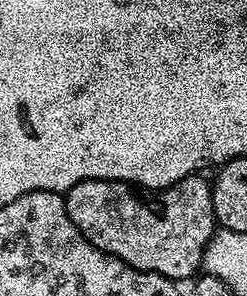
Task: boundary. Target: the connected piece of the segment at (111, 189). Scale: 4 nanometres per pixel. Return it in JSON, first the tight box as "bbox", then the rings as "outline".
{"bbox":[62,173,217,280],"outline":[[[199,173],[190,174],[172,186],[165,186],[148,196],[145,202],[136,195],[139,193],[127,181],[106,178],[81,178],[78,184],[67,187],[62,197],[70,220],[74,220],[78,232],[82,232],[84,239],[94,244],[94,248],[98,248],[103,254],[121,258],[136,270],[181,280],[180,278],[188,278],[195,270],[201,269],[204,250],[217,225],[216,215],[212,212],[212,187],[207,177],[200,177],[204,176]]]}

